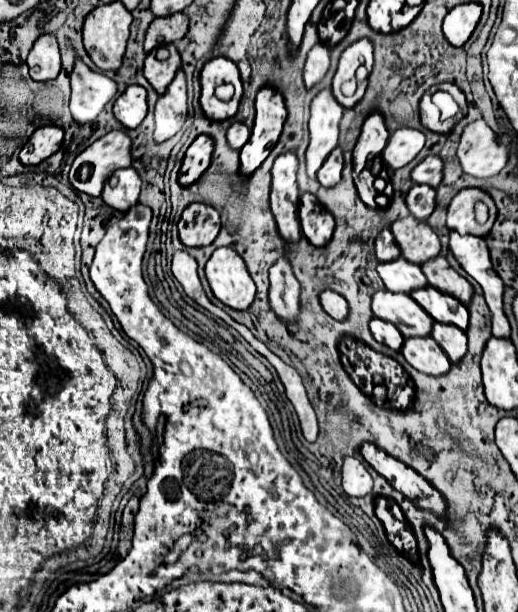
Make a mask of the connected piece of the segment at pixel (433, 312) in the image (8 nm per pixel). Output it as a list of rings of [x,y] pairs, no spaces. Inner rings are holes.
[[[427,285],[423,289],[415,289],[415,293],[411,293],[411,297],[435,319],[435,321],[443,321],[443,323],[453,323],[459,325],[461,329],[467,329],[467,319],[469,313],[465,309],[463,303],[459,303],[455,297],[441,293],[439,289]],[[453,309],[459,309],[457,313]]]

